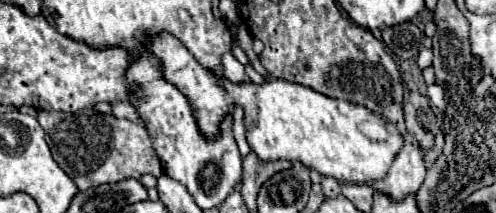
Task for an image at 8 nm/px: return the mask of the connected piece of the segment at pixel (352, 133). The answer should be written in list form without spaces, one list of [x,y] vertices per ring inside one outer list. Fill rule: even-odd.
[[[168,32],[148,36],[148,50],[158,58],[164,78],[188,98],[204,138],[216,138],[220,134],[220,122],[232,114],[236,106],[242,106],[246,140],[250,150],[264,162],[298,160],[306,168],[314,168],[322,176],[332,176],[338,182],[368,184],[386,176],[402,148],[398,126],[384,122],[382,116],[364,106],[328,98],[312,88],[282,78],[270,78],[262,84],[234,84],[226,76],[200,66],[186,46]]]

